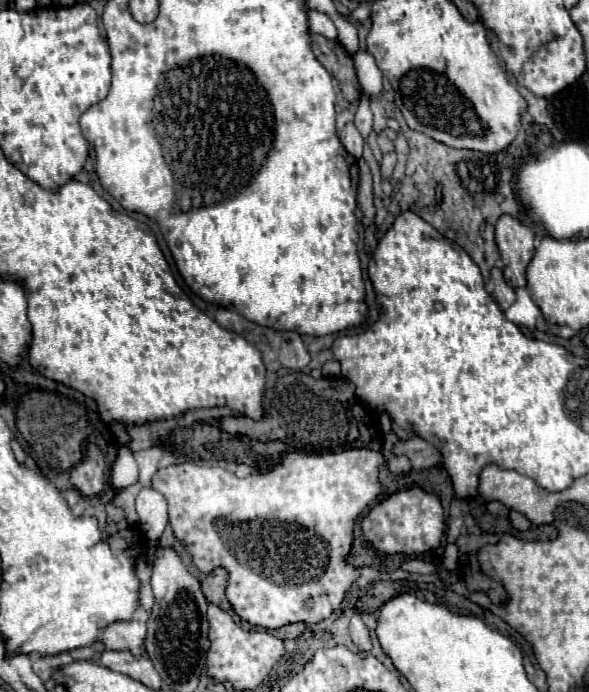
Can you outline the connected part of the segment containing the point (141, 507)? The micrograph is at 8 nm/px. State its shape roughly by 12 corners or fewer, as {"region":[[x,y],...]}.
{"region":[[153,488],[137,496],[139,526],[157,542],[169,522],[165,496]]}

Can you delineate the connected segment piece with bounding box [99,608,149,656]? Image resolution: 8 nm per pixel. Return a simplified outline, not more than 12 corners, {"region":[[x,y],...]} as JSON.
{"region":[[149,614],[109,624],[99,638],[107,650],[145,656]]}

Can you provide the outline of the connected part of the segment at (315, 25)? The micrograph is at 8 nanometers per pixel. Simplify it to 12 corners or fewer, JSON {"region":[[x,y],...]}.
{"region":[[309,10],[309,30],[337,40],[327,14]]}

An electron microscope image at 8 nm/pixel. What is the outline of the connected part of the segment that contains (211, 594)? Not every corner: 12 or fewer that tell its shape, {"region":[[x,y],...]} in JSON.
{"region":[[215,568],[201,584],[211,604],[229,608],[227,570]]}

